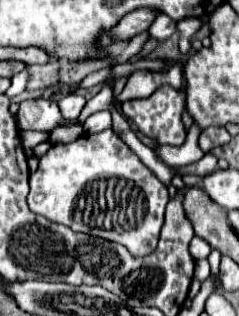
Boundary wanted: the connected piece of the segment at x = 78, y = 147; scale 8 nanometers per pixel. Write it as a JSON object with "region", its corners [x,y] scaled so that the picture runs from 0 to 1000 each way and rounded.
{"region":[[[473,408],[423,421],[347,421],[331,440],[280,459],[222,459],[163,503],[155,541],[121,554],[121,585],[130,604],[113,617],[113,649],[146,680],[180,680],[205,699],[280,712],[305,731],[506,769],[556,807],[623,807],[657,782],[690,649],[707,636],[699,592],[590,516],[590,503],[506,446]]]}

